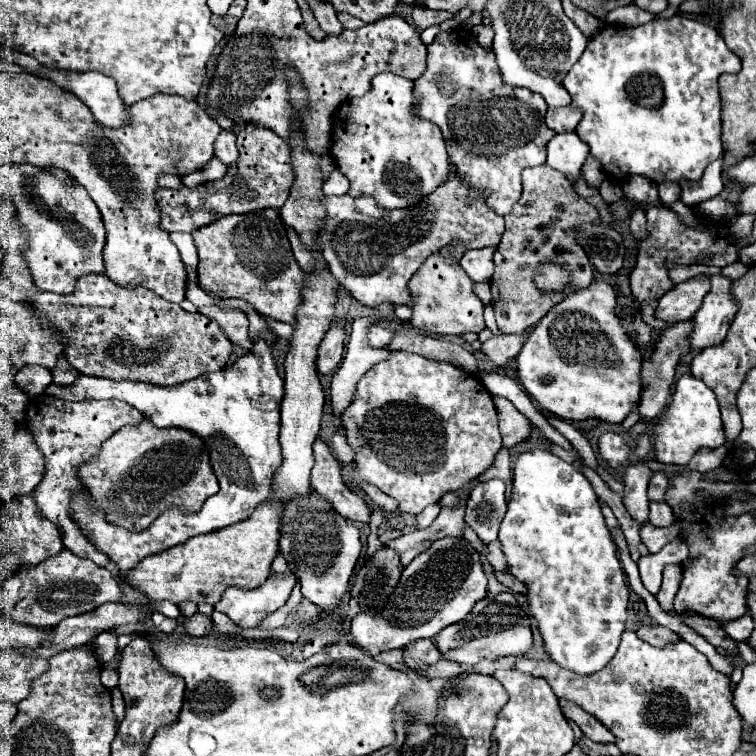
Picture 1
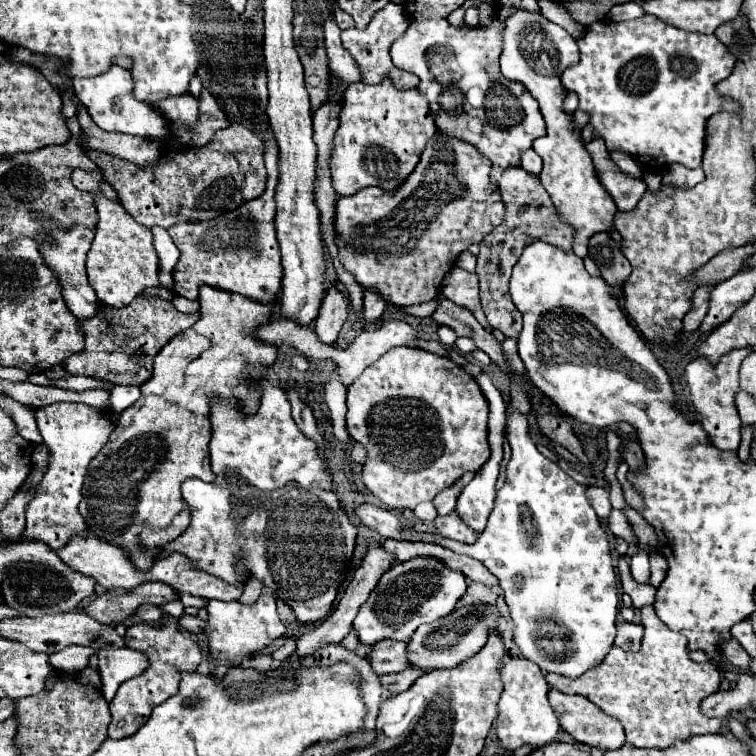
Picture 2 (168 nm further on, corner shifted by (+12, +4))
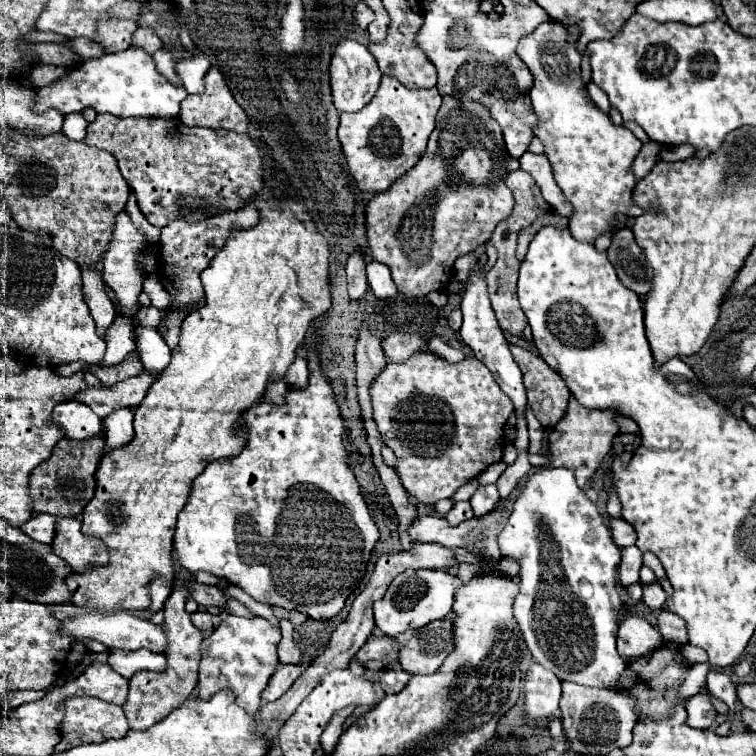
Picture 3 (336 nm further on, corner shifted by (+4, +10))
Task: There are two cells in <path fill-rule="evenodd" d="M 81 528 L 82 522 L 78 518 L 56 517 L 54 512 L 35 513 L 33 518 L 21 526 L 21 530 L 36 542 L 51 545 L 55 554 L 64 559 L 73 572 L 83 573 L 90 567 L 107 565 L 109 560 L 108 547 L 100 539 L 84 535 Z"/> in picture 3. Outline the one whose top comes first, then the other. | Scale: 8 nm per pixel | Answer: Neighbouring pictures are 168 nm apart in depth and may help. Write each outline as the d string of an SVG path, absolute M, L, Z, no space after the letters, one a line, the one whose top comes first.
M39 512L21 526L21 530L30 538L42 544L52 545L55 538L56 520L54 512Z
M57 517L52 550L76 573L93 566L107 565L108 547L100 539L83 534L82 522L75 517Z

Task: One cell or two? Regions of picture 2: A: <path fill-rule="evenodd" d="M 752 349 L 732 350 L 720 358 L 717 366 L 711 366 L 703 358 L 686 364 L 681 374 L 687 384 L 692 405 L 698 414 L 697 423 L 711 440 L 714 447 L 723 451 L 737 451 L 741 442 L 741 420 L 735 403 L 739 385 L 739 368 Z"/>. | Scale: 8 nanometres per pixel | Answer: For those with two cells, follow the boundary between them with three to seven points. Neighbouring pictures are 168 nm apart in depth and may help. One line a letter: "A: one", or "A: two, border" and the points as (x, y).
A: one

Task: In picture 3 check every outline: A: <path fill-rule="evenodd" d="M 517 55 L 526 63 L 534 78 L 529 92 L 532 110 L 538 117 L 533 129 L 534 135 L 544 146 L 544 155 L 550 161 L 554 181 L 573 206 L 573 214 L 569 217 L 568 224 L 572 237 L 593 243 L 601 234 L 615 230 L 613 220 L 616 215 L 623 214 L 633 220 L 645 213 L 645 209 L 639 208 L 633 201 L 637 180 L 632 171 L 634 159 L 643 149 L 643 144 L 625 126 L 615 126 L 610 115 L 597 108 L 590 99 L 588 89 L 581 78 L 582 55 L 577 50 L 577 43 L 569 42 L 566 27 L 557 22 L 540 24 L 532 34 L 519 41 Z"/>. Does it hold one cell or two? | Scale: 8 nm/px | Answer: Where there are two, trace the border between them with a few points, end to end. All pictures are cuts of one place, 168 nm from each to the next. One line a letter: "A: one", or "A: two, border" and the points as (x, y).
A: one

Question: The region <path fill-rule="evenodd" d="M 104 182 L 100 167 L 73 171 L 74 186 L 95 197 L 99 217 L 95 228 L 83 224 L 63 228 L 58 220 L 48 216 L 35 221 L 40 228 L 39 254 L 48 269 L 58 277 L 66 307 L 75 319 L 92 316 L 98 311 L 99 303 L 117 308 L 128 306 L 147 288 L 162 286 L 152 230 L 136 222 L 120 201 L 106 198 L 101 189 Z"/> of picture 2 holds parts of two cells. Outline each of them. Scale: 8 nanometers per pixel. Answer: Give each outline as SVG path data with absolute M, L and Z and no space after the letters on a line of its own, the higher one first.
M102 169L73 171L73 183L78 190L89 192L95 197L98 223L96 235L87 254L86 270L89 284L96 292L99 303L124 307L135 300L147 288L162 286L159 280L159 259L154 246L154 235L150 228L139 224L117 199L106 198L102 194L101 184L105 182Z
M41 217L35 221L39 229L39 254L48 269L59 279L62 296L68 310L75 319L92 316L98 311L99 298L89 284L86 261L87 254L96 235L95 228L74 224L71 228L63 228L58 220L51 217Z

